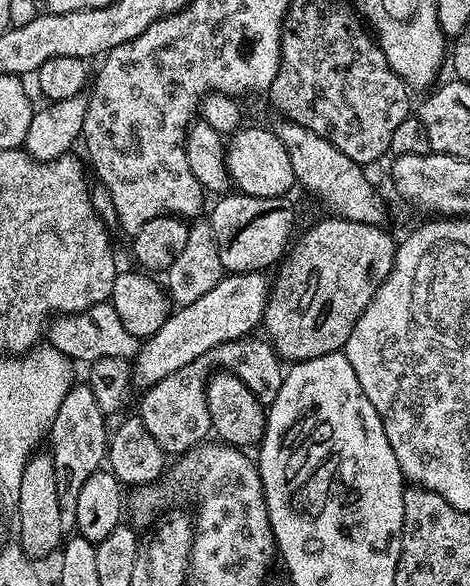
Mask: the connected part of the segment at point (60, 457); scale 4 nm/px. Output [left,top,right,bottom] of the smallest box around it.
[47,382,107,534]

